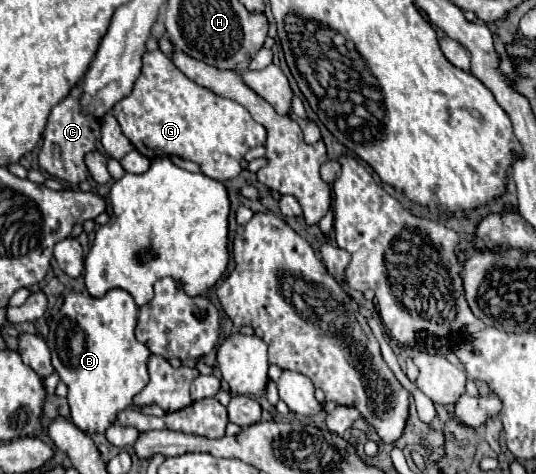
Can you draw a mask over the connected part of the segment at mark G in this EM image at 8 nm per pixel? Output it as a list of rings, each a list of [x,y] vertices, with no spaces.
[[[158,49],[144,55],[142,73],[136,79],[132,93],[126,95],[122,101],[118,101],[118,105],[114,105],[114,109],[112,109],[112,113],[116,115],[124,135],[132,141],[132,145],[144,157],[156,159],[156,157],[178,155],[182,159],[190,159],[190,161],[198,163],[200,171],[206,177],[218,179],[218,181],[236,179],[242,171],[240,161],[242,161],[244,153],[250,147],[264,145],[264,139],[266,139],[266,129],[262,125],[258,125],[240,103],[236,103],[232,99],[218,97],[210,89],[194,83],[182,71],[178,71],[176,65]]]

